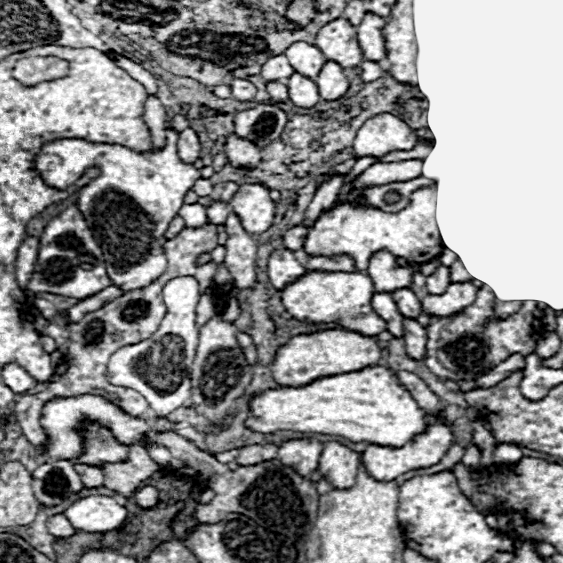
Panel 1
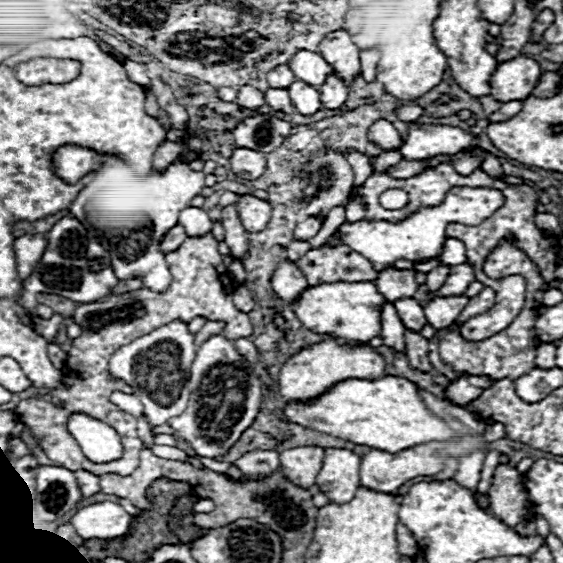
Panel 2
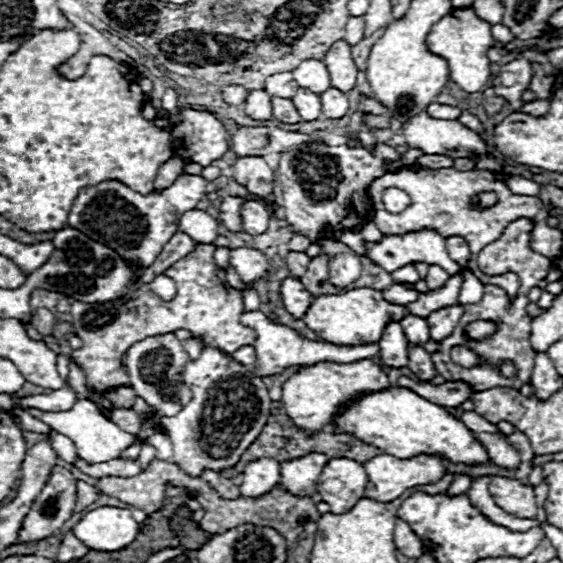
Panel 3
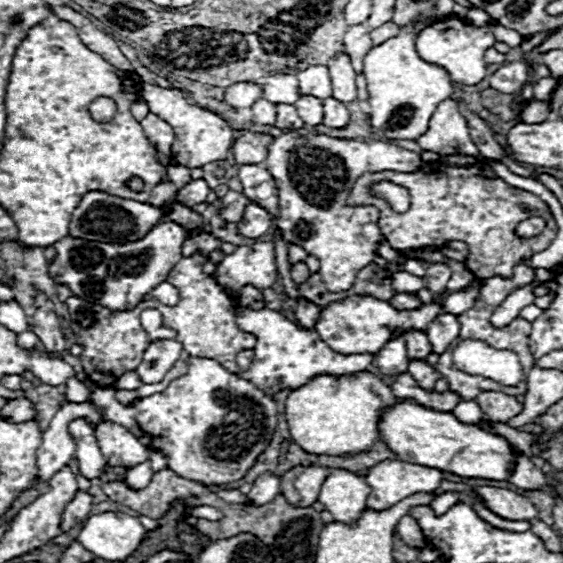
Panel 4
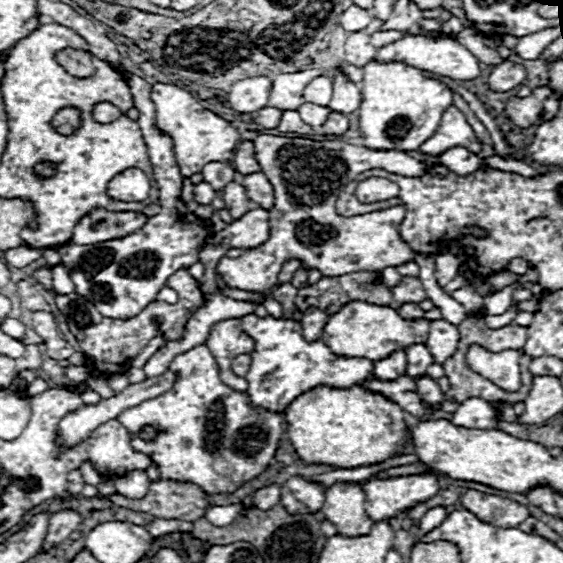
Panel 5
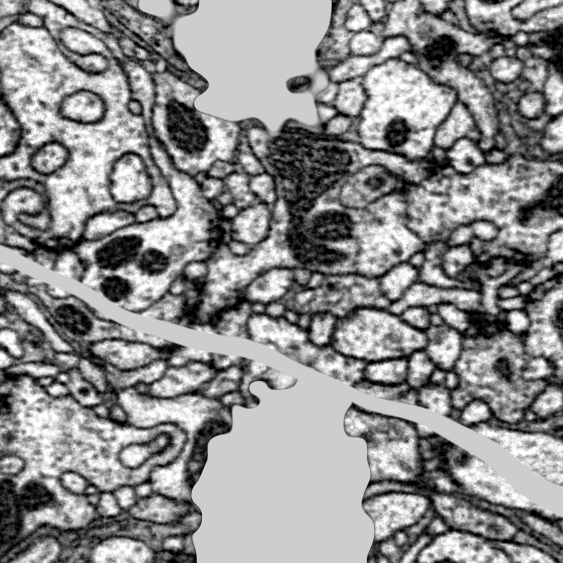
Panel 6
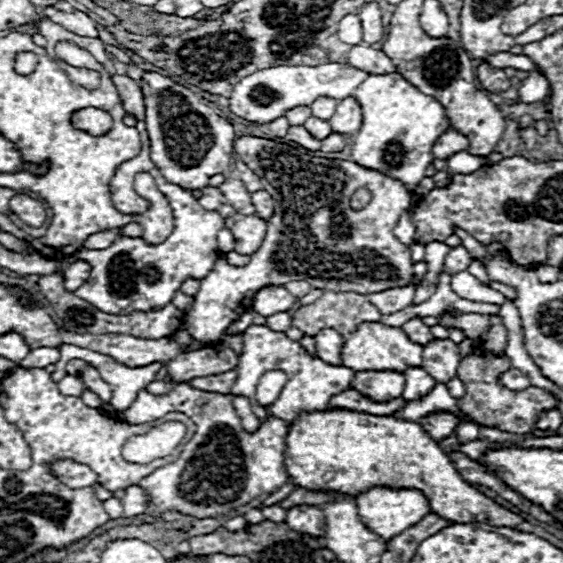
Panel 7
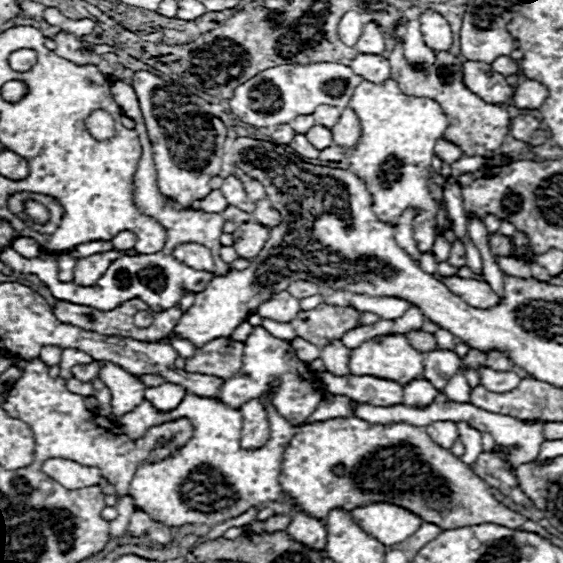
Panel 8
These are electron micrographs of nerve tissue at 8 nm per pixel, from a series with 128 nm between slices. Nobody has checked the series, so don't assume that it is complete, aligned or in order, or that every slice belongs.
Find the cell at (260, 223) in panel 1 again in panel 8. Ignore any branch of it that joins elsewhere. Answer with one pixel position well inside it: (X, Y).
(250, 239)

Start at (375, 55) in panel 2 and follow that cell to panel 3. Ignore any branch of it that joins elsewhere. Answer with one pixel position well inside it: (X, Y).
(361, 53)

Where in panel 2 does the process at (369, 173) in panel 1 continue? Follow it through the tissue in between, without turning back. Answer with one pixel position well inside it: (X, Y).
(406, 169)

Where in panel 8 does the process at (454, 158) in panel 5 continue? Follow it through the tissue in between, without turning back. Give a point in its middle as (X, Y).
(468, 164)

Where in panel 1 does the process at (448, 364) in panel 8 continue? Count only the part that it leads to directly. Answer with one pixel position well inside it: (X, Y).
(458, 296)

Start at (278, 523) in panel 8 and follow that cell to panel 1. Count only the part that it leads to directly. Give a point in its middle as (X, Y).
(256, 454)

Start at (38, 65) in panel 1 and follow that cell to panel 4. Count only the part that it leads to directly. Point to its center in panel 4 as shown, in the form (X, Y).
(97, 40)

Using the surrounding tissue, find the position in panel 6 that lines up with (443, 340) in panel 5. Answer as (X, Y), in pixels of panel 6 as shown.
(445, 336)

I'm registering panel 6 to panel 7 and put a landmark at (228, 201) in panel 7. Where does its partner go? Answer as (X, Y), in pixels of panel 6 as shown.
(232, 193)

